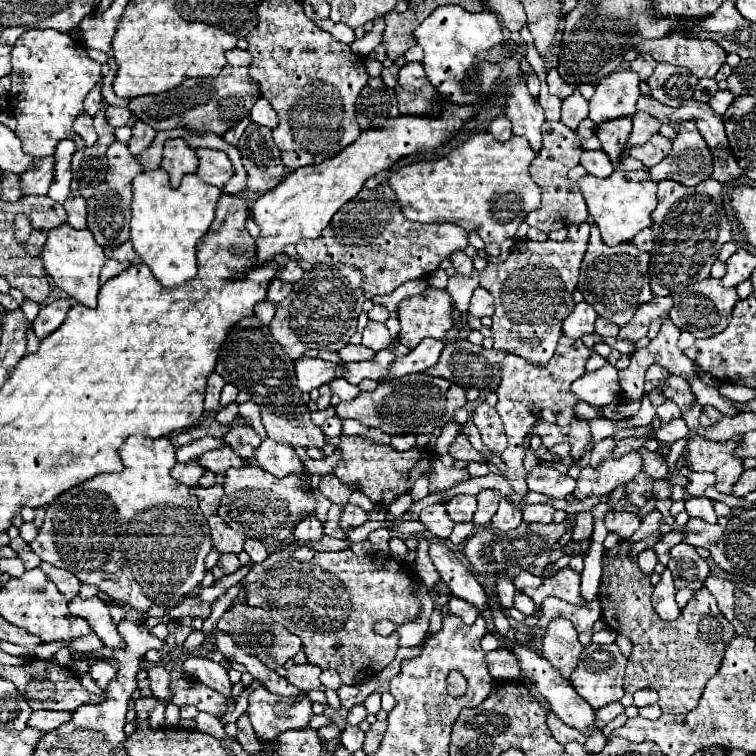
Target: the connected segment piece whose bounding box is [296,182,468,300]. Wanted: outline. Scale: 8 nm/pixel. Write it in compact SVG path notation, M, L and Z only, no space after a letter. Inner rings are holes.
M384 182L376 190L362 190L352 198L340 212L336 212L336 218L332 218L328 230L320 234L320 238L314 240L302 240L296 244L298 256L310 264L324 264L330 268L336 268L338 264L348 264L364 274L362 290L366 298L374 298L378 294L390 294L406 280L426 278L430 272L434 272L442 260L446 260L452 252L464 250L468 246L468 232L456 224L422 224L422 222L410 222L402 216L402 210L398 206L396 194L392 192L390 184Z

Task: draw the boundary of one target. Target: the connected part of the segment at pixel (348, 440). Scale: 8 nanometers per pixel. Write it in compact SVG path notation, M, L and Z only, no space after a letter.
M340 436L340 462L334 466L334 474L350 486L352 490L364 492L374 504L378 506L390 506L394 500L398 500L402 494L408 494L414 482L428 474L430 478L430 494L440 494L450 490L452 486L470 480L470 474L466 468L456 466L444 466L440 462L440 456L432 454L430 450L412 448L408 452L396 452L388 444L376 444L362 436Z

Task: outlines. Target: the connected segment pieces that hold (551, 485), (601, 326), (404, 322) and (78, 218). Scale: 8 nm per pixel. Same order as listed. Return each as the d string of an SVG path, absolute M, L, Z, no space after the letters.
M542 464L526 474L526 482L532 492L540 492L550 498L566 498L576 488L576 482L568 474L560 474L554 466Z
M598 318L596 320L596 334L600 334L600 336L616 336L618 334L618 326L614 324L614 322L608 322L608 320L604 320L604 318Z
M428 286L424 296L404 298L398 306L400 334L398 342L406 348L416 348L424 338L444 340L452 328L452 298L446 290Z
M70 194L62 206L68 214L68 224L72 228L86 228L86 200L80 194Z

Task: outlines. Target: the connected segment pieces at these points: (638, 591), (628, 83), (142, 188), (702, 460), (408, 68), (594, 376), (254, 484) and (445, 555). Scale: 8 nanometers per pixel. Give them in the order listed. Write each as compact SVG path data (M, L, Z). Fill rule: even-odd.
M604 550L598 590L602 618L610 630L628 636L634 644L634 652L626 666L624 690L634 694L636 690L652 688L660 694L662 712L688 714L698 706L706 682L716 676L716 670L724 660L724 650L734 636L732 624L720 614L714 596L708 594L706 588L694 594L674 622L660 620L650 602L650 574L642 572L630 554L626 558L606 558L606 554L608 550Z
M618 70L602 78L590 100L590 120L600 124L614 118L634 116L640 96L640 76L632 70Z
M162 168L144 170L132 180L130 242L160 284L172 288L196 276L196 242L208 232L220 196L220 188L208 186L196 174L184 176L176 190L170 188L168 172Z
M736 434L726 442L706 440L702 436L692 436L686 446L686 466L694 472L716 474L714 488L722 494L732 494L734 484L742 476L742 458L736 456L742 436Z
M408 62L400 68L398 84L396 84L396 98L398 108L402 114L414 114L424 116L430 112L438 112L440 94L436 88L428 82L424 68L420 62Z
M608 362L590 374L584 374L572 384L572 392L588 402L590 406L606 406L620 394L620 384L618 384L618 370L610 366Z
M242 466L224 472L224 496L220 500L220 518L232 530L242 532L246 538L256 538L266 546L278 546L292 536L298 516L314 516L314 494L304 490L304 476L276 478L258 466Z
M434 542L430 544L428 550L436 570L440 572L440 578L448 584L450 594L454 598L462 598L468 604L472 604L480 616L484 616L486 608L488 608L488 598L484 594L484 588L480 586L480 582L476 580L476 576L470 572L470 568L466 568L458 556L446 548L442 542Z

